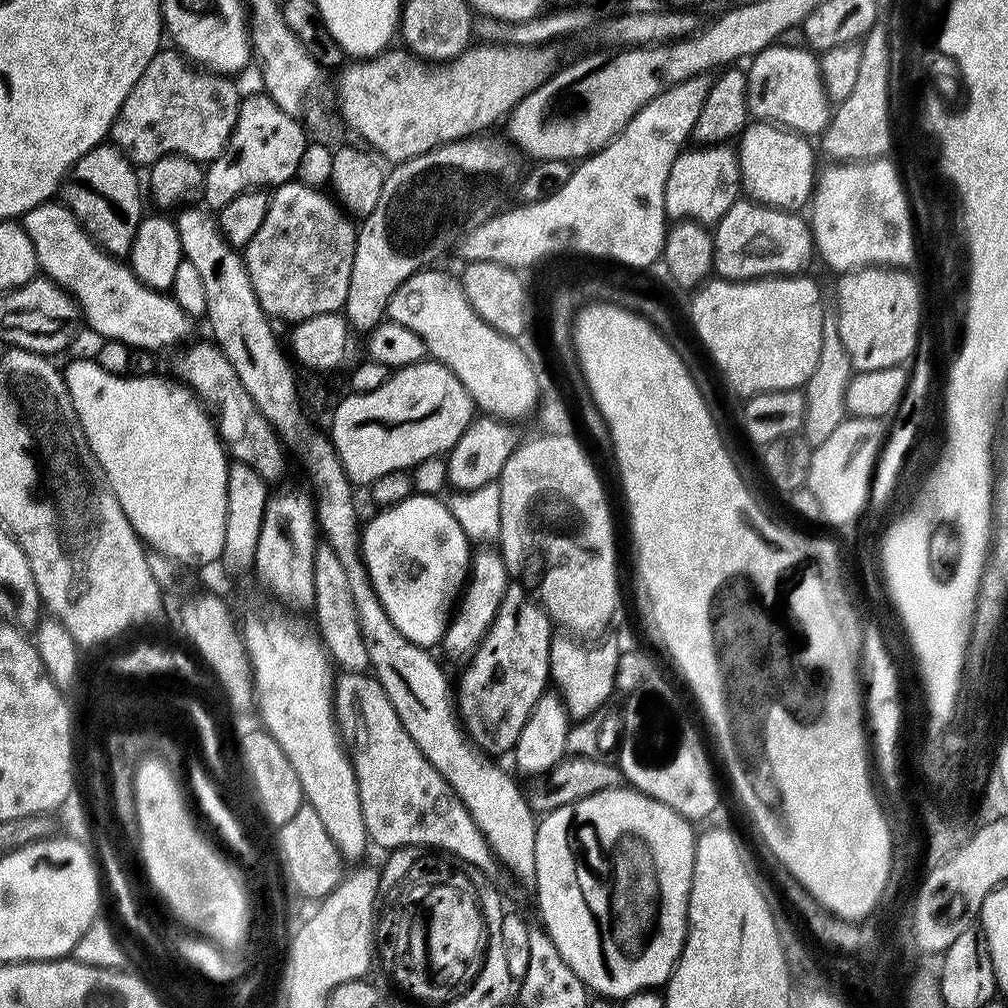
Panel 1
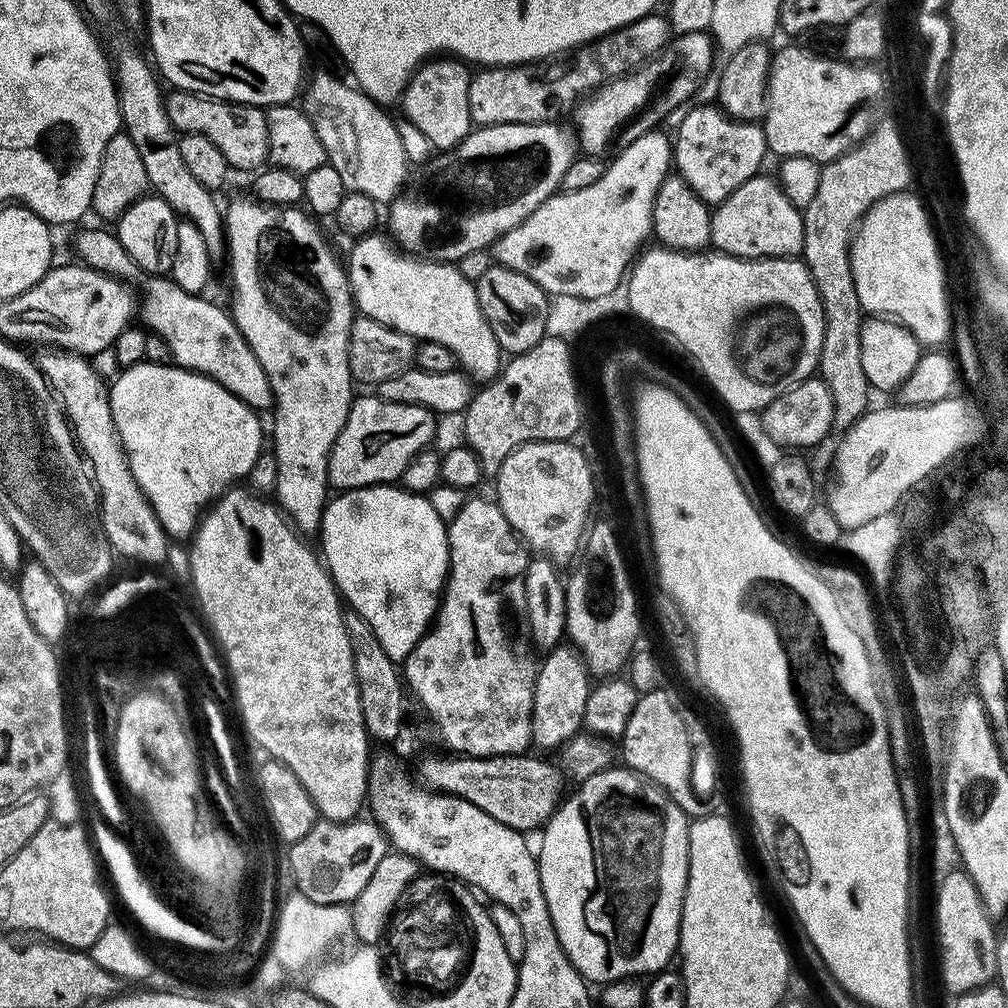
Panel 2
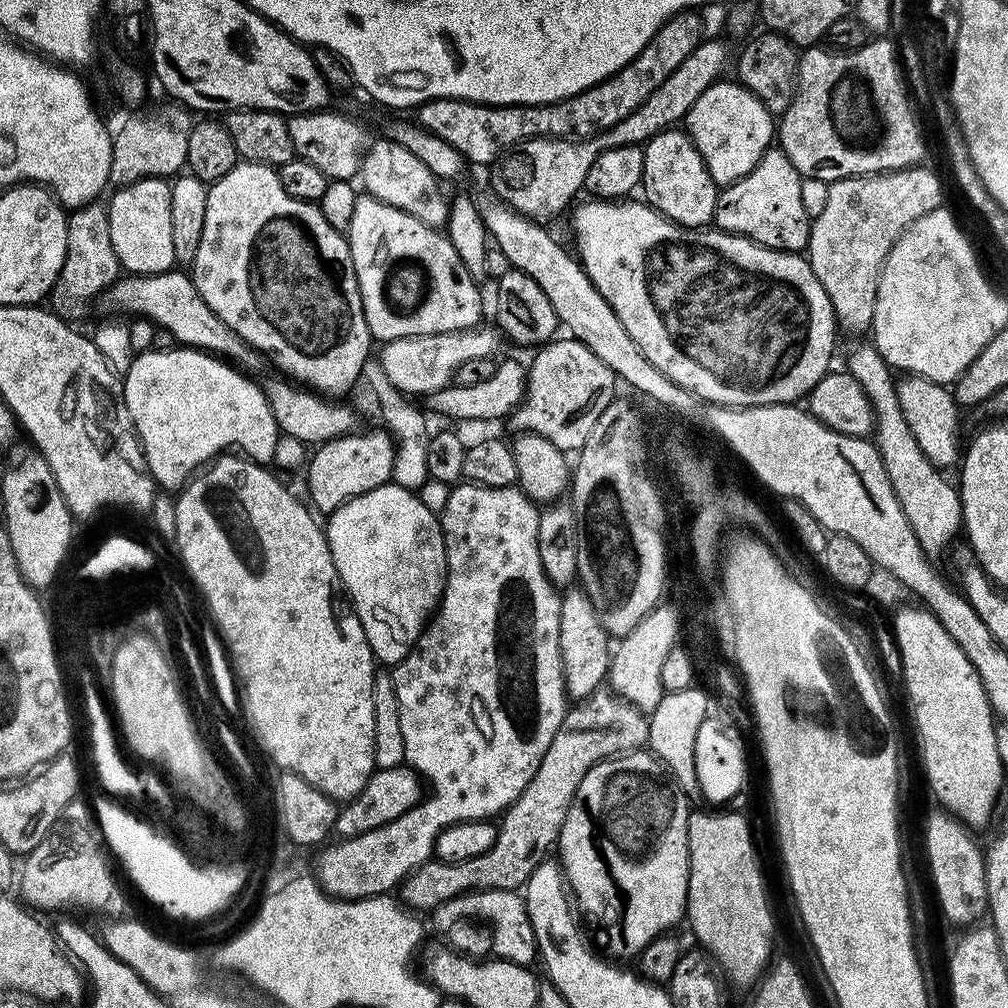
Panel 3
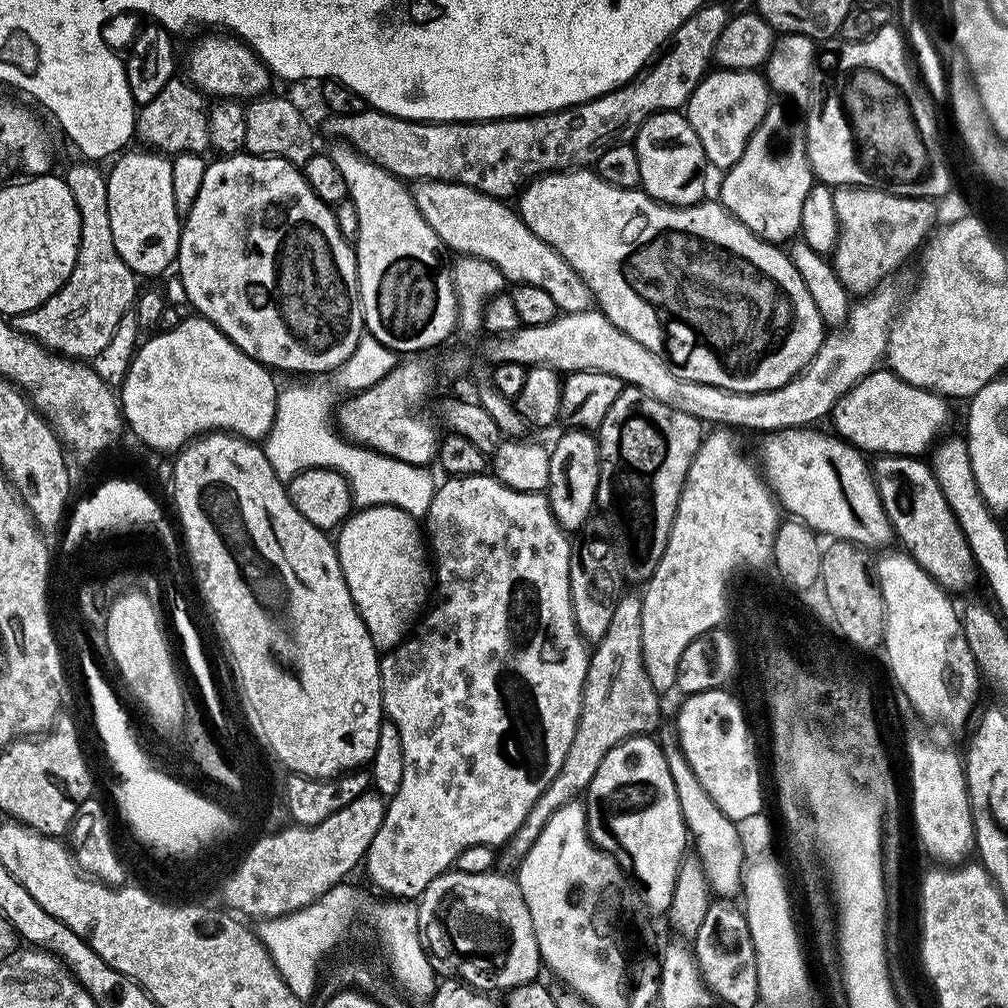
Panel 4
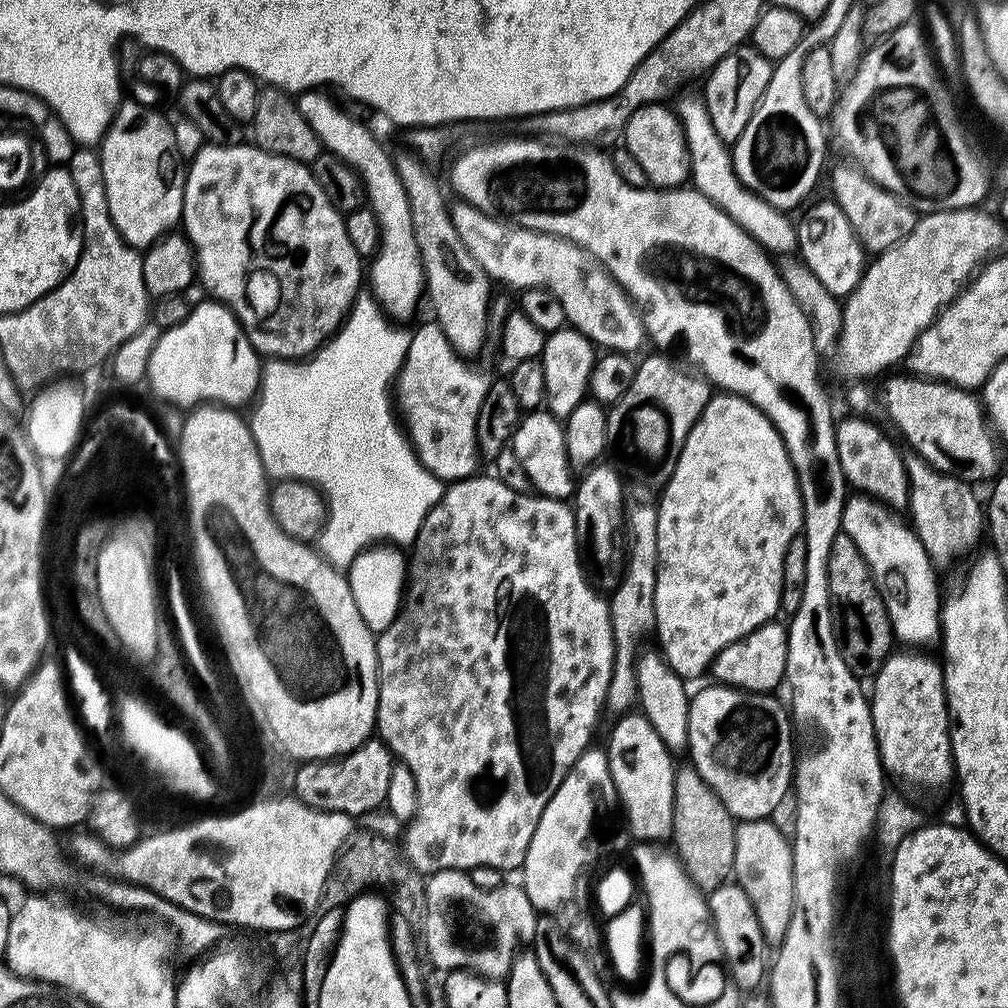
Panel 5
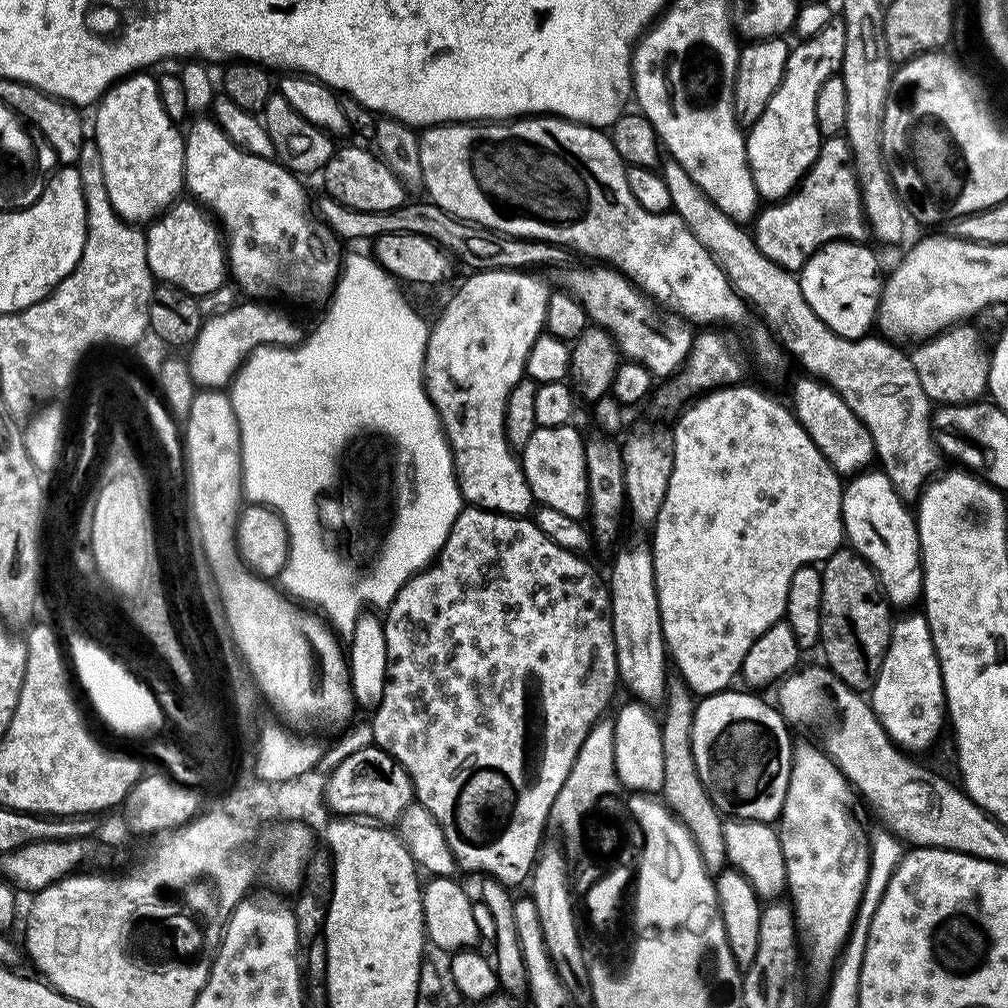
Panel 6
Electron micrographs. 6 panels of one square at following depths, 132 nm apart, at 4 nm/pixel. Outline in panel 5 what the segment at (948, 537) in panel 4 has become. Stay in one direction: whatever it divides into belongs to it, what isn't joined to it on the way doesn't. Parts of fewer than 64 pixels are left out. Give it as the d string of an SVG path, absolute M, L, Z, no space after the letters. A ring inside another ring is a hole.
M852 418L856 420L840 420L836 426L836 449L838 462L842 462L844 479L857 493L870 496L893 510L908 508L908 471L904 465L905 457L900 456L892 440L876 424L864 420L868 418Z

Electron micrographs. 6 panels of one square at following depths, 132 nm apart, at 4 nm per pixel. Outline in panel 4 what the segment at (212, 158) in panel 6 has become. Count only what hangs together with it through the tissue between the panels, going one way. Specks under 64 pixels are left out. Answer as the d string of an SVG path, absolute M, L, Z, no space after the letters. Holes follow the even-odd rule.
M237 154L220 156L208 165L206 175L202 177L202 186L198 189L198 198L183 217L180 229L180 245L176 255L175 271L180 271L180 284L184 287L184 296L193 304L195 311L211 322L223 336L230 338L250 358L269 369L285 368L288 372L329 372L335 373L354 354L360 337L365 335L364 311L360 305L360 287L356 277L356 250L349 237L338 230L336 213L306 182L303 171L297 165L286 162L277 156L250 156Z

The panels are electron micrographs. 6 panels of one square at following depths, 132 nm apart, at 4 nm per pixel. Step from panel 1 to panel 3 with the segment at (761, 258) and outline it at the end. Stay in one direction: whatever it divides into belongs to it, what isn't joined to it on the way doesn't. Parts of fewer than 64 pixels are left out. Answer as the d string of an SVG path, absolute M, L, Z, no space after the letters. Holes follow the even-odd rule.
M773 146L764 153L764 157L738 182L727 185L716 197L715 227L721 232L731 232L734 236L745 236L764 248L775 248L777 252L803 253L808 247L808 229L810 217L802 204L802 177L799 170L784 156L779 146Z

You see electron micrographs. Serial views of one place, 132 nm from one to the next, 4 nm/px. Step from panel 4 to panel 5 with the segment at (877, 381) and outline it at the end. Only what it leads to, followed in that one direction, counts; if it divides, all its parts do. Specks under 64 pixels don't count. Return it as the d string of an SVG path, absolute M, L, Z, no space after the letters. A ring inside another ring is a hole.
M903 375L887 377L884 412L889 422L904 435L905 442L912 447L911 451L939 472L955 474L969 482L991 481L1001 471L1002 465L1000 452L996 449L998 440L990 431L981 401L977 397L975 400L971 391L947 382Z

